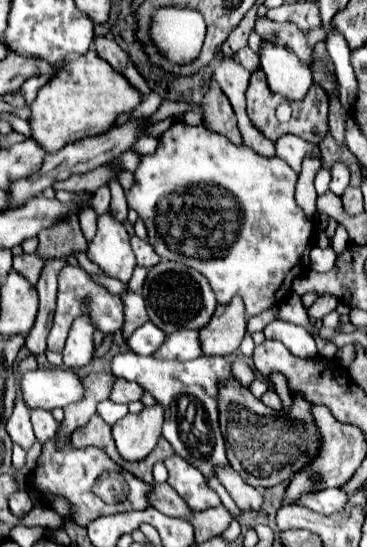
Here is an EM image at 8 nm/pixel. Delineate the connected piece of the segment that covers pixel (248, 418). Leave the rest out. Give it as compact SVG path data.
M231 378L219 384L217 408L221 432L225 438L227 460L253 488L267 488L289 480L313 458L313 454L317 454L319 436L309 412L311 404L305 400L293 398L291 412L275 414L271 408L265 408L265 404L261 404L261 400L255 398L249 388Z

